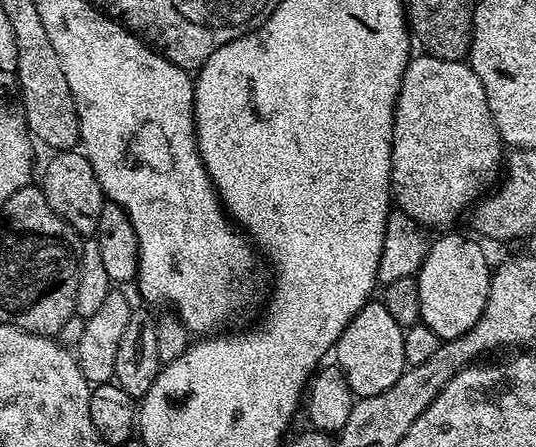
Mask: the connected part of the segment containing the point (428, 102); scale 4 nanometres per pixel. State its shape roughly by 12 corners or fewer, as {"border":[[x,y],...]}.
{"border":[[415,56],[390,191],[446,231],[495,184],[504,142],[469,64]]}

